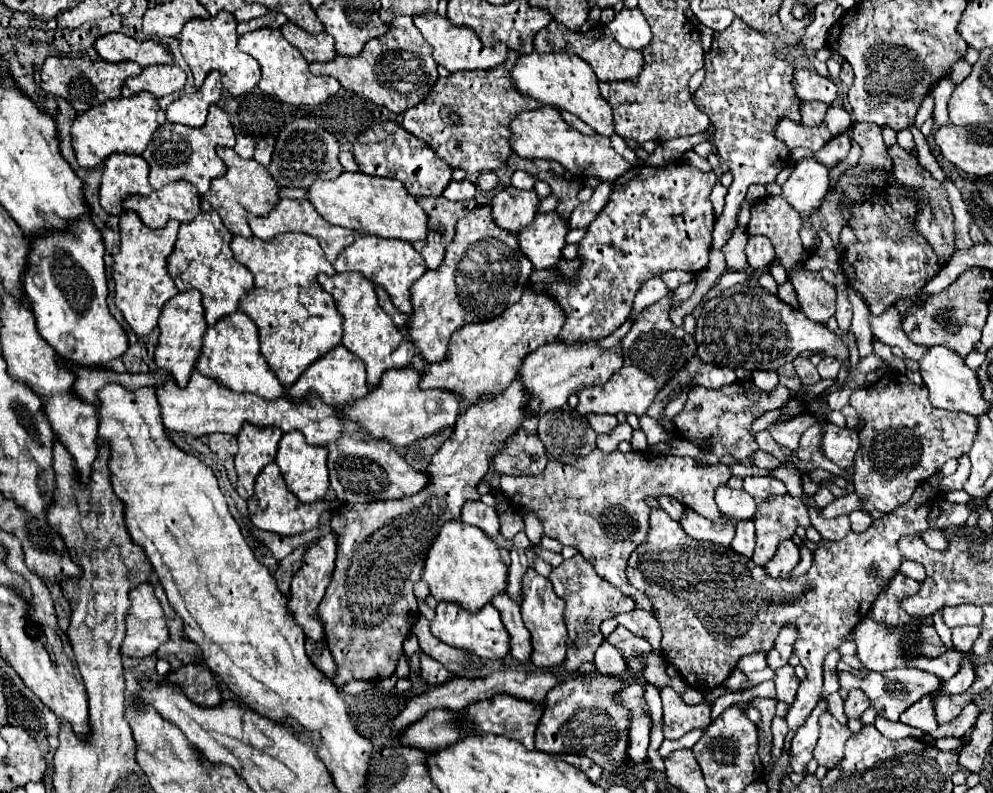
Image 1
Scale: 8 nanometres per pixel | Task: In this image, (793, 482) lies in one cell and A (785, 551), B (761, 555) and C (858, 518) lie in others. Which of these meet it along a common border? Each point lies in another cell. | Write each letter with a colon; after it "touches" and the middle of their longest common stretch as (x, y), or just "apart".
A: apart
B: touches (795, 496)
C: apart

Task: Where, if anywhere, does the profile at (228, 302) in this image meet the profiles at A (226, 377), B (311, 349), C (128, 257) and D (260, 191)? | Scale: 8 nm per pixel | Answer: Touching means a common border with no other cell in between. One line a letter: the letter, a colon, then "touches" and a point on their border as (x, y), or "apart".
A: touches (223, 316)
B: touches (245, 267)
C: touches (168, 257)
D: touches (221, 219)

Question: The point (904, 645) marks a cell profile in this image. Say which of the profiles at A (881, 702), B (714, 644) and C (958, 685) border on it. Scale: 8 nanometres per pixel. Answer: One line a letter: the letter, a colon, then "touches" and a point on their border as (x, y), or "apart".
A: touches (886, 670)
B: touches (861, 620)
C: apart

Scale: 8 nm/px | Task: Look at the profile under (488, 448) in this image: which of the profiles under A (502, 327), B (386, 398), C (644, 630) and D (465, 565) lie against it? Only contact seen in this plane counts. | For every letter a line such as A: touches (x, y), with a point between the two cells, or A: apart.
A: touches (490, 397)
B: touches (457, 418)
C: apart
D: touches (432, 543)

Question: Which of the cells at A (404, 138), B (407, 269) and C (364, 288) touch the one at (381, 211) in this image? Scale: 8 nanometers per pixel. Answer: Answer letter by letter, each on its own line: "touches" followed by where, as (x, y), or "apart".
A: touches (389, 177)
B: touches (383, 236)
C: apart

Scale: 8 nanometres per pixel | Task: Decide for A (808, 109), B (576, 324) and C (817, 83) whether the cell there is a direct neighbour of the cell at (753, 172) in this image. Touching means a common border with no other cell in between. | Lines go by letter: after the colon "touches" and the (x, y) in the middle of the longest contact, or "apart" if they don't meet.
A: touches (799, 112)
B: touches (712, 232)
C: touches (794, 87)

